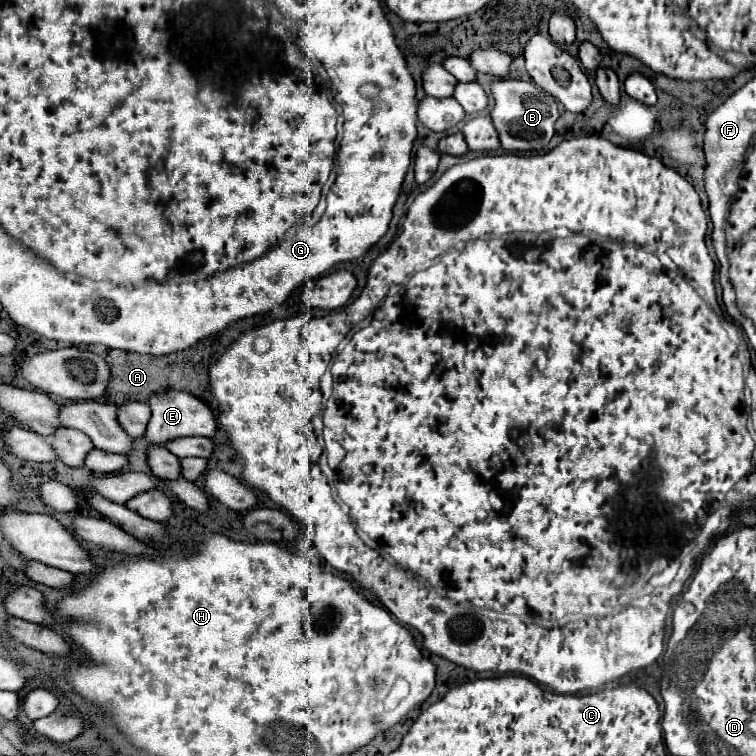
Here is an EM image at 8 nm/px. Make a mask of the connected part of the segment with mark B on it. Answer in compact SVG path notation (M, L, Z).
M496 79L490 83L494 107L490 111L492 123L500 135L500 143L506 151L538 153L544 151L554 135L554 123L558 119L558 103L542 87L522 79Z

